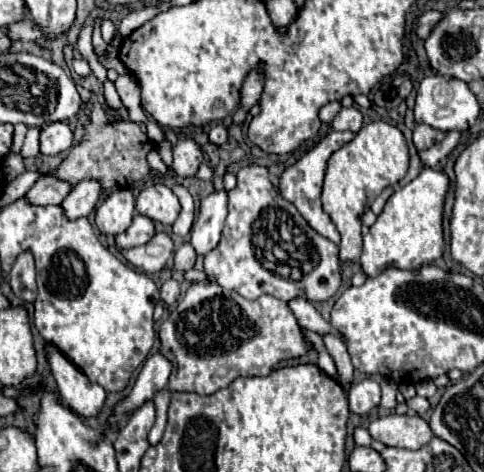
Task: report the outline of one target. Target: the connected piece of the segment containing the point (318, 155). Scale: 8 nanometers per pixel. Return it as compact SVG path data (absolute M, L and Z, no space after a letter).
M331 132L327 134L313 150L309 150L301 160L297 160L293 166L285 168L285 172L279 178L279 192L283 194L283 198L287 198L307 220L307 224L317 230L321 236L329 238L331 242L339 244L339 232L333 226L333 222L327 218L327 212L323 210L321 202L319 202L319 194L323 190L323 174L327 172L327 160L331 158L331 154L335 150L339 150L343 144L347 144L355 134L353 132Z

